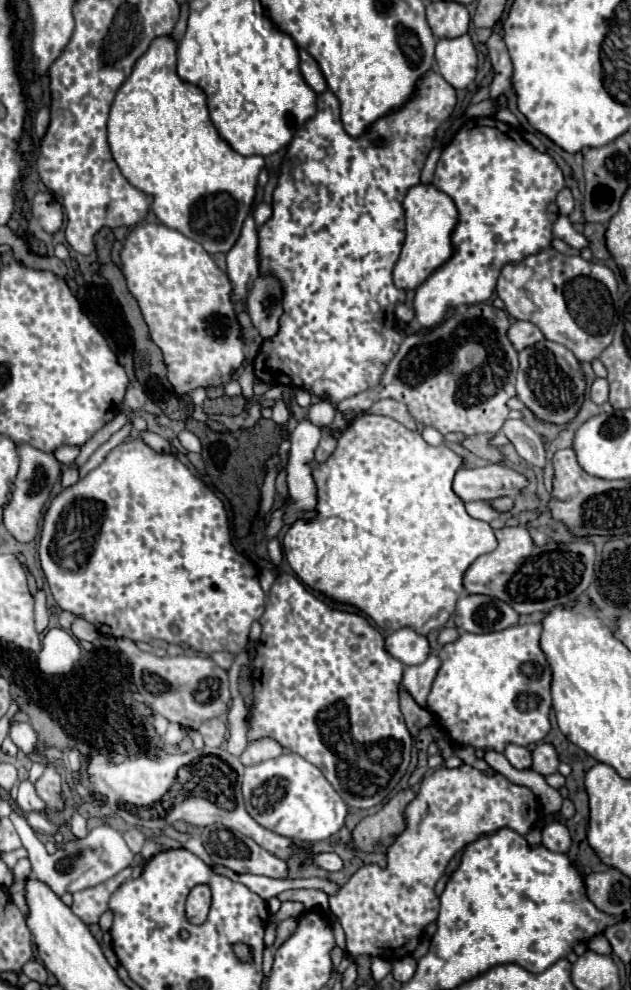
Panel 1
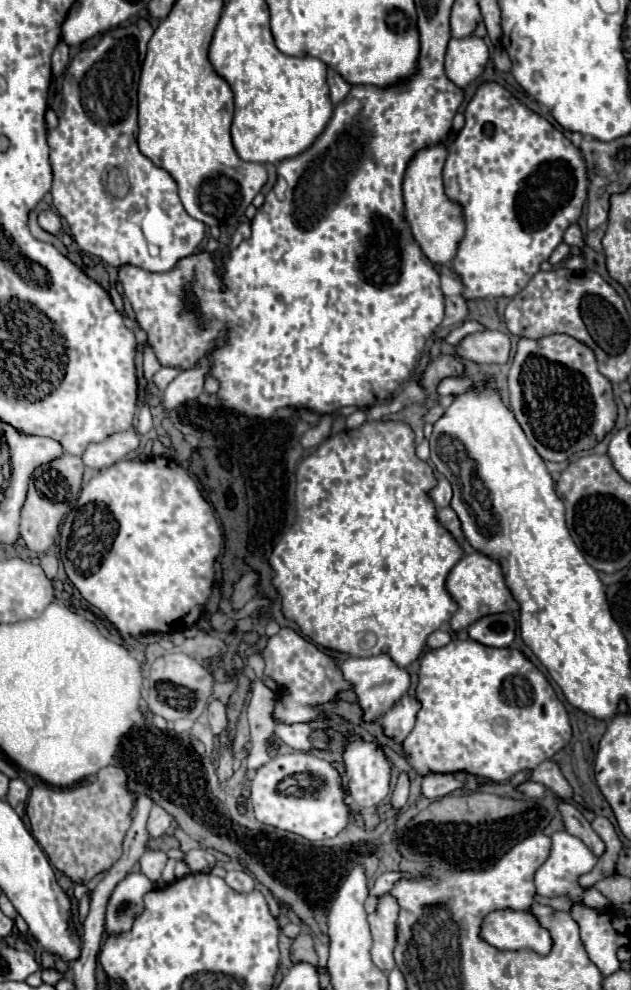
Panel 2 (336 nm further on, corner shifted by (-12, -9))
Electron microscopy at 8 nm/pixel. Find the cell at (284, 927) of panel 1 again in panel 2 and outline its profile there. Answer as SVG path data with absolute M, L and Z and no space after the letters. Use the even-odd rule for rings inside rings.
M300 934L294 938L294 944L290 948L292 962L308 962L312 966L318 966L318 956L314 952L314 940L308 934Z

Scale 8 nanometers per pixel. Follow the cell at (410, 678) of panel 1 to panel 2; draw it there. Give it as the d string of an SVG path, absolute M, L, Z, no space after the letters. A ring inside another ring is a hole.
M404 696L388 714L382 716L382 732L394 742L402 742L414 728L418 712L418 700L414 696Z

